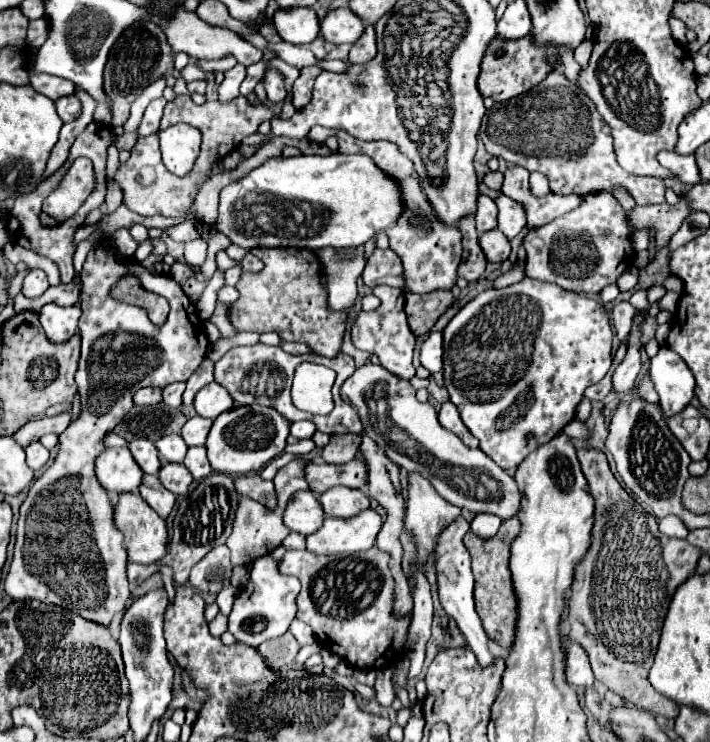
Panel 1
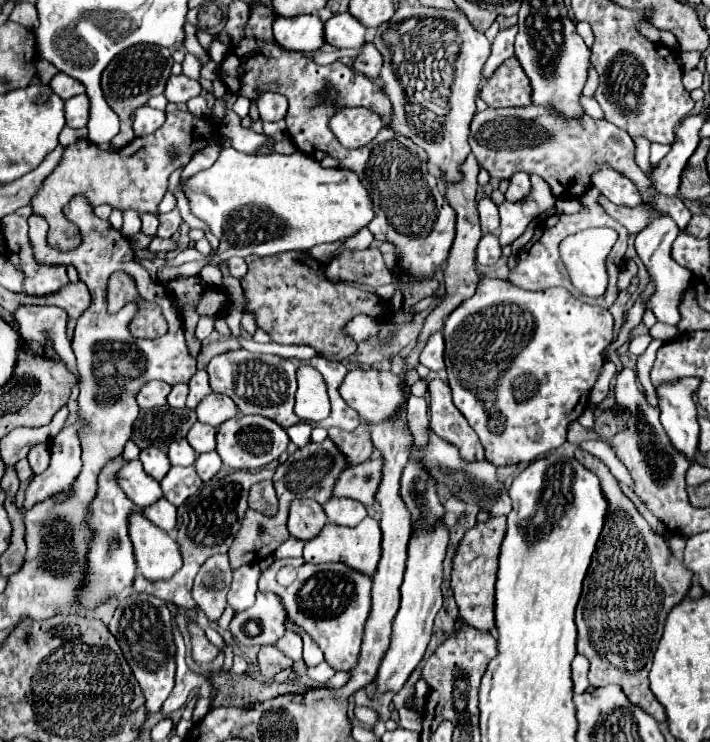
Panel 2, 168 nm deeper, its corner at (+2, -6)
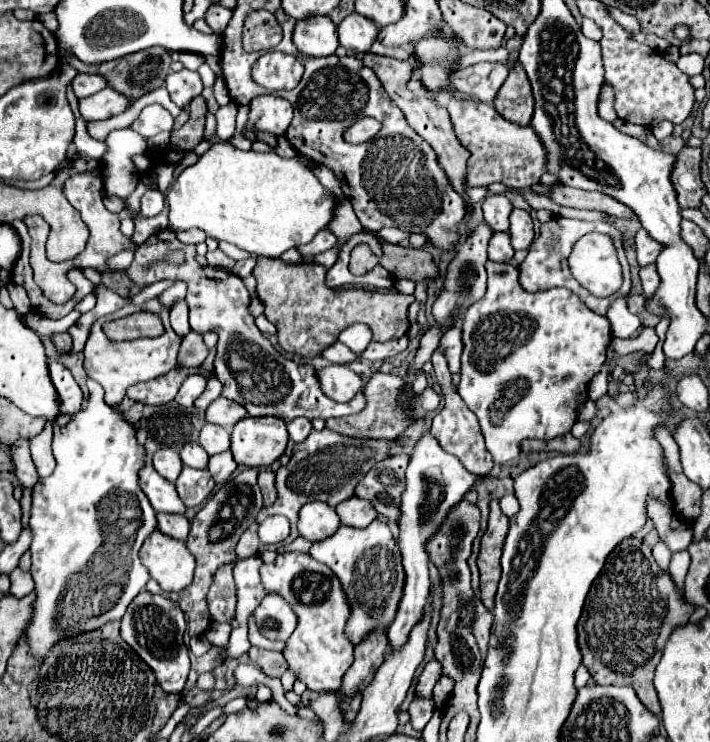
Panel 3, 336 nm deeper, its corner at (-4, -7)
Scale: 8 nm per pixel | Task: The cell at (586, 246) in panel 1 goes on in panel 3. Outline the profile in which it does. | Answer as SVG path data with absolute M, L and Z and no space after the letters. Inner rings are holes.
M552 217L548 223L544 223L544 225L540 227L538 239L530 245L528 255L526 255L524 263L520 265L520 285L522 285L526 291L544 291L544 289L552 289L552 287L566 287L566 289L570 289L572 293L576 293L576 295L588 305L588 309L592 309L592 311L598 313L598 315L606 315L608 307L610 307L616 299L626 297L626 295L630 293L630 265L628 265L628 261L626 261L624 237L622 237L620 231L618 231L614 225L610 225L610 223L578 221L578 219L566 219L566 217ZM590 231L612 235L614 247L616 247L616 251L618 251L618 255L620 255L620 265L622 265L622 271L624 271L624 283L622 283L620 291L618 291L614 297L610 297L610 299L592 299L592 295L586 293L586 289L582 289L582 287L574 281L574 277L572 277L572 273L570 273L570 269L568 269L568 263L566 263L568 253L572 251L572 245L574 245L582 235L586 235L586 233L590 233Z

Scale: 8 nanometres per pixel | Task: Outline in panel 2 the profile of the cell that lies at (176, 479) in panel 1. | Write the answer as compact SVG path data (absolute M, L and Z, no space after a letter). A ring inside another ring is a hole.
M172 466L160 484L164 490L164 498L174 506L180 506L186 498L198 492L198 488L202 486L202 480L200 476L196 476L194 466L188 466L188 468Z

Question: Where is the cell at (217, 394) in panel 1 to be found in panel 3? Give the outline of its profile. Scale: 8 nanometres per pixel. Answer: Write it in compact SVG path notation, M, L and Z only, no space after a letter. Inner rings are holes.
M218 397L208 409L206 409L206 421L208 423L218 423L222 427L232 429L240 419L244 419L248 413L242 405L236 401L230 401L226 397Z

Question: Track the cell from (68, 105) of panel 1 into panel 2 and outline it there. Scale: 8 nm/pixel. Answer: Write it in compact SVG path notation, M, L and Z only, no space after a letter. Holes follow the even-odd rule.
M86 94L72 96L66 102L66 124L70 128L84 128L90 116L90 100Z

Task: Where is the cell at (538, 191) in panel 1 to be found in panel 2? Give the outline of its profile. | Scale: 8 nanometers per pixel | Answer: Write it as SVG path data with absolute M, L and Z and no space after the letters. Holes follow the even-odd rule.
M533 174L530 176L532 192L528 198L520 200L520 202L502 202L500 208L500 244L508 246L512 244L518 236L522 236L522 232L526 230L526 226L530 224L532 218L544 214L546 210L552 210L556 204L556 196L550 192L548 184Z

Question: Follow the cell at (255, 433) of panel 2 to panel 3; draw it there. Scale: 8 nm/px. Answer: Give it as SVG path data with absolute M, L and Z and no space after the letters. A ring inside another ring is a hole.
M244 417L232 429L232 455L240 467L270 467L288 445L286 423L278 417Z

